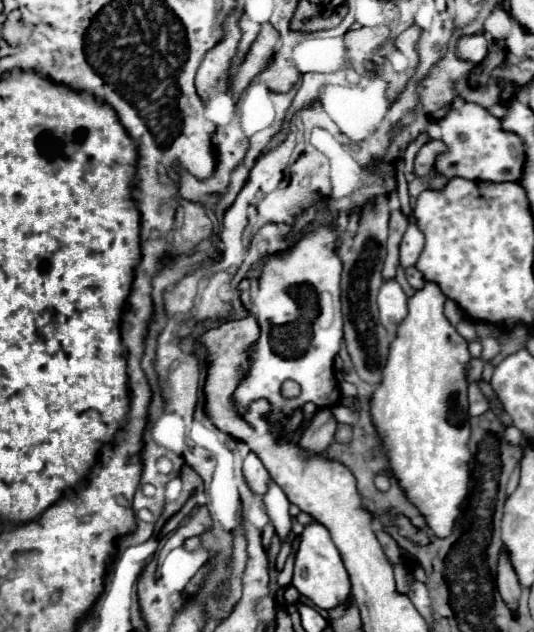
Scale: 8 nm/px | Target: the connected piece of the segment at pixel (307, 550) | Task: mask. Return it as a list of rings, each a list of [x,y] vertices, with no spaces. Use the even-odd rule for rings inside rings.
[[[309,524],[301,532],[301,546],[295,556],[295,572],[291,582],[301,596],[307,596],[313,606],[321,610],[333,610],[339,604],[347,604],[351,600],[351,580],[343,566],[341,554],[335,548],[329,530],[323,524]]]

